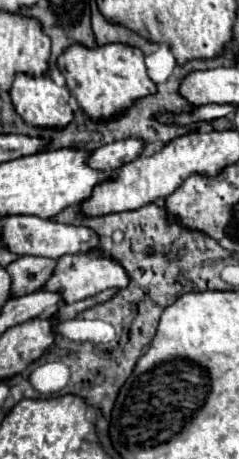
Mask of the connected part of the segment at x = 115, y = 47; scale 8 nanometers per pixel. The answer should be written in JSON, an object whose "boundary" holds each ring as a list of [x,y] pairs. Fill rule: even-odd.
{"boundary":[[[75,44],[61,54],[57,66],[65,76],[67,88],[75,96],[79,108],[93,122],[113,120],[121,116],[125,110],[129,110],[139,98],[157,92],[157,86],[147,76],[143,52],[139,48],[131,48],[125,44],[105,44],[95,48]]]}

